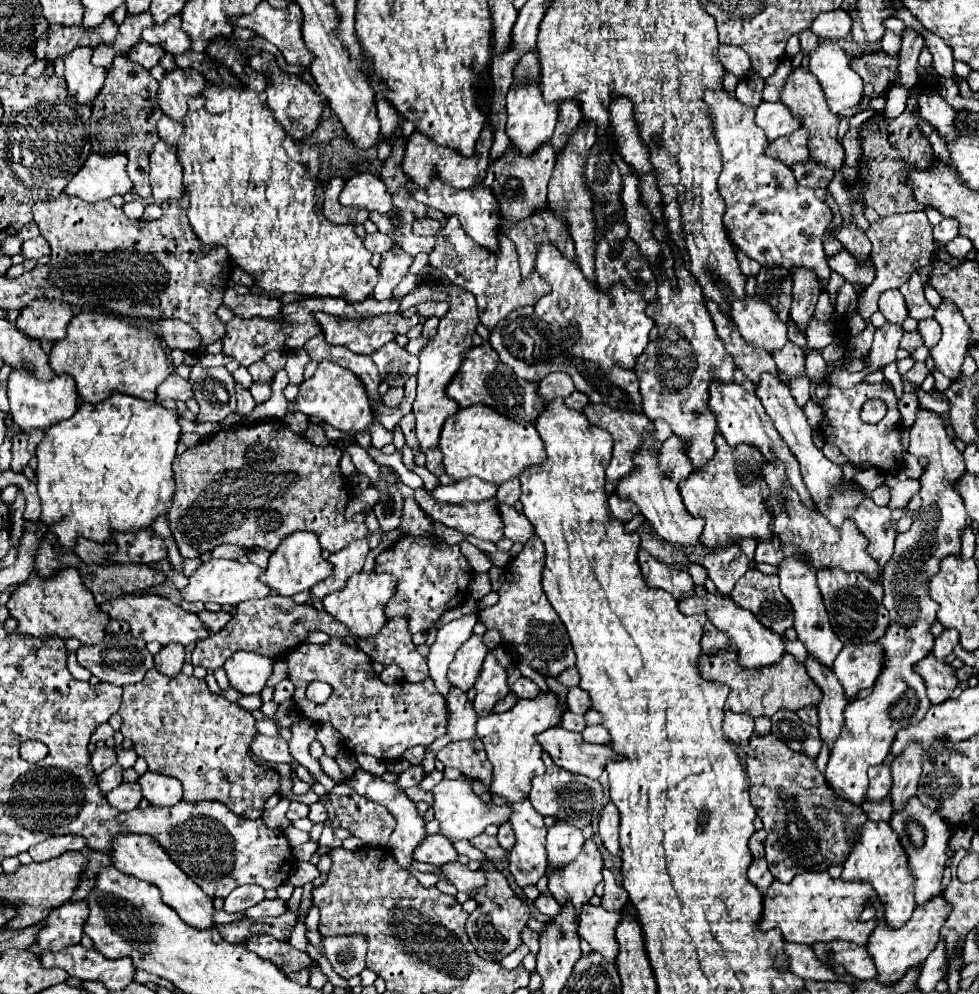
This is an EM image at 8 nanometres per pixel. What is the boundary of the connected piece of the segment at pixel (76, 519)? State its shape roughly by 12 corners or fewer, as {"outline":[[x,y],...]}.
{"outline":[[120,392],[38,446],[40,522],[74,550],[148,530],[178,416]]}

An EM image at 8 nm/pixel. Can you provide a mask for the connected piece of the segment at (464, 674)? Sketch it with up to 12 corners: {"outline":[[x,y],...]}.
{"outline":[[472,634],[448,668],[450,684],[468,692],[488,648]]}

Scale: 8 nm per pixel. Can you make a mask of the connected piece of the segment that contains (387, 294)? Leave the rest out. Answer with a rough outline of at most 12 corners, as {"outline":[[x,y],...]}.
{"outline":[[406,252],[382,256],[376,300],[392,298],[392,290],[408,274],[412,256]]}

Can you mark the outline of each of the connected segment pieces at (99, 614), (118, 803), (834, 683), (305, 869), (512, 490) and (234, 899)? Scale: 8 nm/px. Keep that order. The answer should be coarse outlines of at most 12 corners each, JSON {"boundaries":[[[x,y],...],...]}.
{"boundaries":[[[76,568],[22,582],[6,604],[20,636],[86,646],[110,616]],[[122,782],[106,794],[112,808],[130,812],[142,800],[138,782]],[[806,660],[806,670],[824,694],[818,730],[832,750],[844,726],[842,684],[832,670]],[[298,862],[288,880],[304,886],[320,872],[310,862]],[[512,478],[498,486],[496,498],[514,506],[520,498],[520,482]],[[238,886],[226,898],[226,912],[242,910],[264,900],[264,888]]]}

